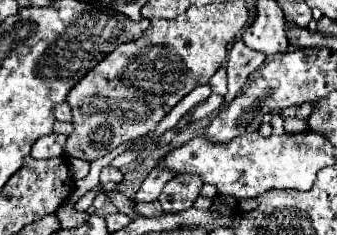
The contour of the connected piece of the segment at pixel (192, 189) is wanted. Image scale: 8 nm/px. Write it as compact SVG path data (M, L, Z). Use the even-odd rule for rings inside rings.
M179 175L173 177L163 193L159 195L159 203L165 213L179 213L193 205L193 201L199 197L201 179L197 175Z

